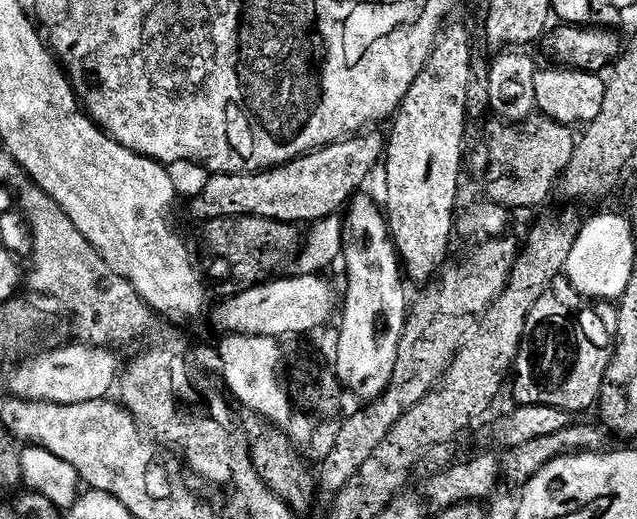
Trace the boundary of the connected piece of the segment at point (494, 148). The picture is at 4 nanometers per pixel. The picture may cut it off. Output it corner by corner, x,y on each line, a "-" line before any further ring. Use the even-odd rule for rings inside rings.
534,113
528,116
528,118
522,122
504,123
499,119
493,119
490,121
492,122
487,127
487,159
489,163
487,165
487,173
485,175
485,191
487,193
486,198
492,203
506,207
506,209
509,211
514,211
514,209
531,209
543,204
548,199
551,191
554,192
560,177
564,173
569,161
571,161
572,153
577,142
577,137
574,130
570,126
557,123
551,117
547,116
547,114
542,113

